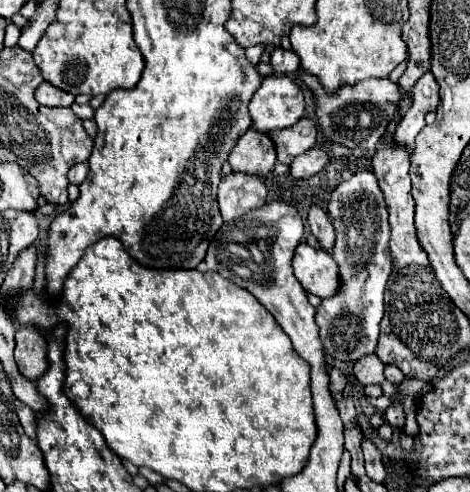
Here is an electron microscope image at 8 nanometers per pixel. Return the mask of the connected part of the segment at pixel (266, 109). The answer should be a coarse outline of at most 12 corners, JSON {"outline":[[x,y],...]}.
{"outline":[[263,76],[249,102],[259,132],[293,126],[303,92],[291,76]]}

